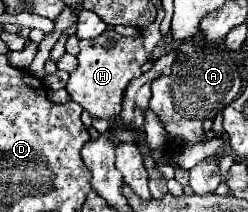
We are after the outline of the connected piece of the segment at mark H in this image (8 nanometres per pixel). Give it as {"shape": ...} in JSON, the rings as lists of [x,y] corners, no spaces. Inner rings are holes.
{"shape":[[[106,29],[102,35],[94,37],[94,39],[86,39],[80,41],[80,53],[78,53],[78,67],[70,73],[70,79],[66,83],[66,91],[70,93],[70,99],[76,101],[84,111],[88,111],[92,117],[98,119],[112,119],[120,113],[120,101],[122,101],[122,93],[126,89],[126,85],[134,79],[140,77],[142,71],[140,67],[148,61],[148,55],[142,47],[142,37],[132,39],[132,37],[124,37],[112,29]]]}

